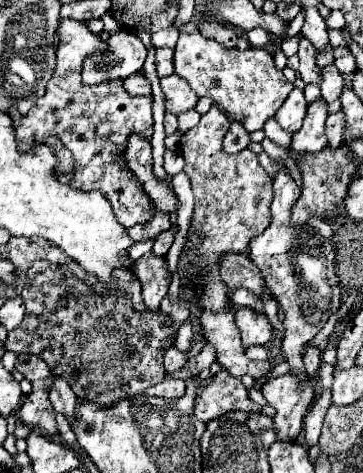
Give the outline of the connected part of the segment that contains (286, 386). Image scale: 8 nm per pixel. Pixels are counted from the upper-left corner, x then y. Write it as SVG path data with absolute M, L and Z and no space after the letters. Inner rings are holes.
M286 373L264 383L262 393L268 399L268 405L276 407L278 411L274 417L274 425L278 429L280 441L294 441L298 437L302 419L306 417L314 401L314 383L314 375L308 375L306 383L302 383L294 373Z

